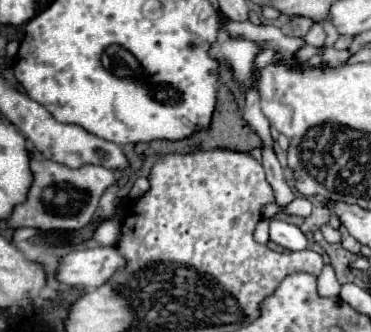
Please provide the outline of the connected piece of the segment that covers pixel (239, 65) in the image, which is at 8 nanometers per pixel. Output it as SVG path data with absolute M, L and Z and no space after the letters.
M224 40L216 42L210 50L212 58L226 58L234 70L234 78L248 86L252 82L254 72L254 56L264 48L266 44L256 44L250 40Z

